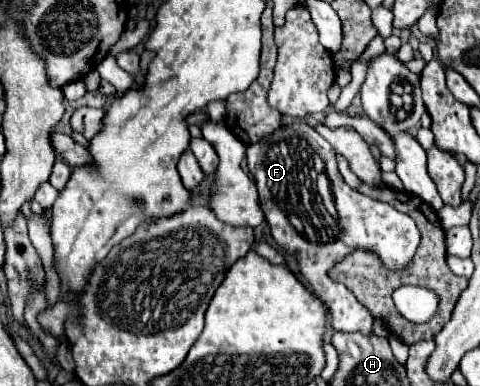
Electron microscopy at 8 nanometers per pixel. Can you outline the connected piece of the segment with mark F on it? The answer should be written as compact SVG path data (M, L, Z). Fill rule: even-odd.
M293 122L291 126L281 126L271 136L265 136L257 144L251 144L247 148L247 162L249 172L255 178L259 202L265 212L265 220L271 228L273 240L287 254L293 254L297 258L303 278L309 282L313 292L319 294L321 300L329 306L333 328L341 332L371 332L369 310L357 302L357 298L347 286L335 284L327 276L327 272L329 268L333 268L333 264L343 260L355 248L373 250L391 270L405 268L411 262L419 244L419 230L413 218L395 210L391 204L373 200L349 188L337 170L333 146L307 122ZM311 154L319 154L323 158L325 174L331 180L331 194L337 206L337 226L333 230L323 224L323 218L315 204L309 168L305 166L305 158L307 162L311 162Z

